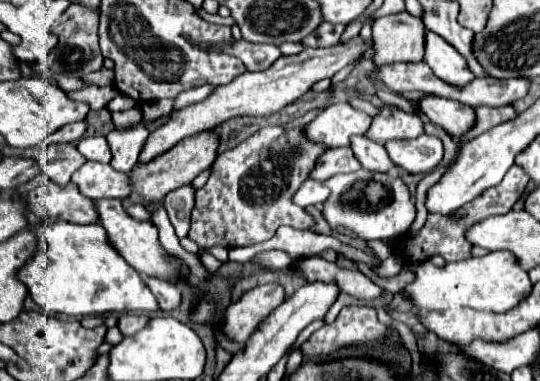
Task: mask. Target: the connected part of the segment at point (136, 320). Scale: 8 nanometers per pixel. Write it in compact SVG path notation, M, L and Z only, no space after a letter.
M122 315L120 321L118 321L118 329L124 337L130 337L136 331L140 331L146 323L148 323L146 315Z

